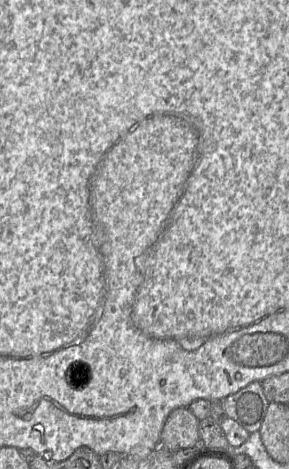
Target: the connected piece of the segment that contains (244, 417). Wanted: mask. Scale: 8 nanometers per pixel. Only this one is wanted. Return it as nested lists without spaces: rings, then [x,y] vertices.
[[[254,381],[221,400],[226,416],[235,420],[249,433],[259,431],[269,400],[260,381]]]

